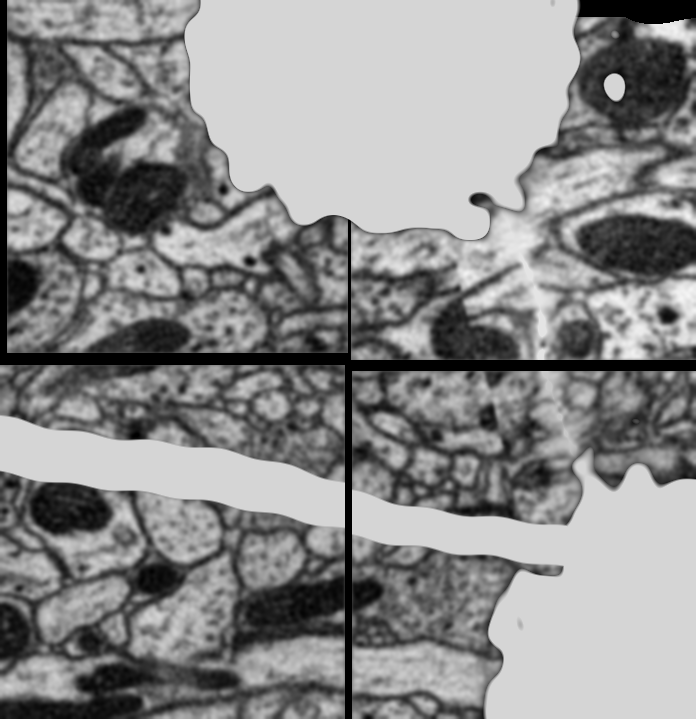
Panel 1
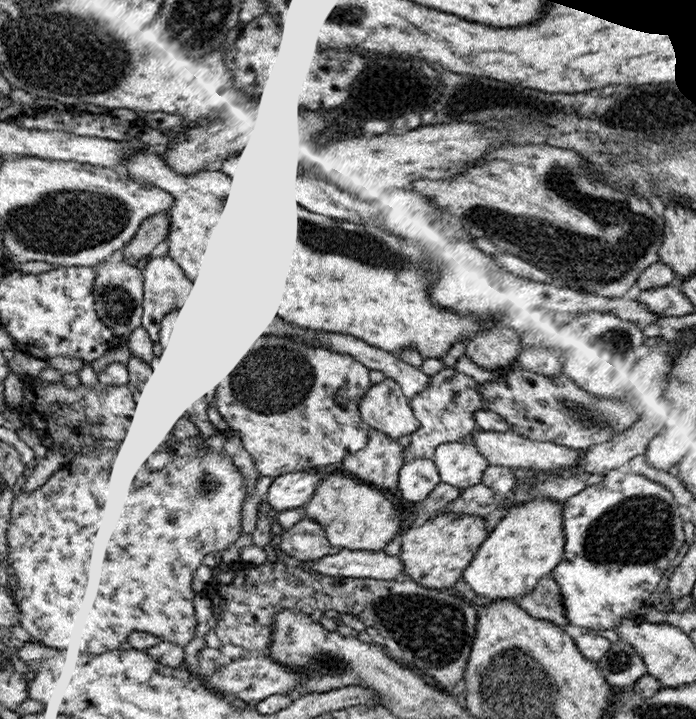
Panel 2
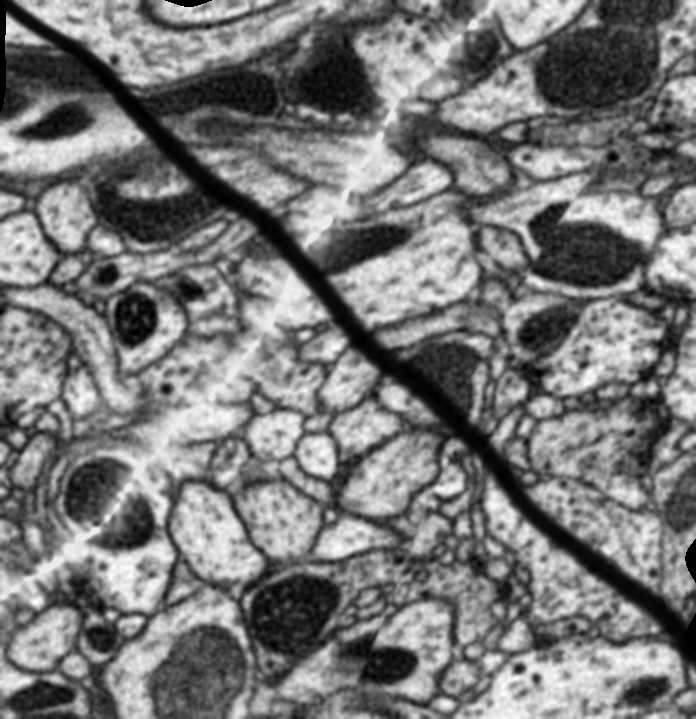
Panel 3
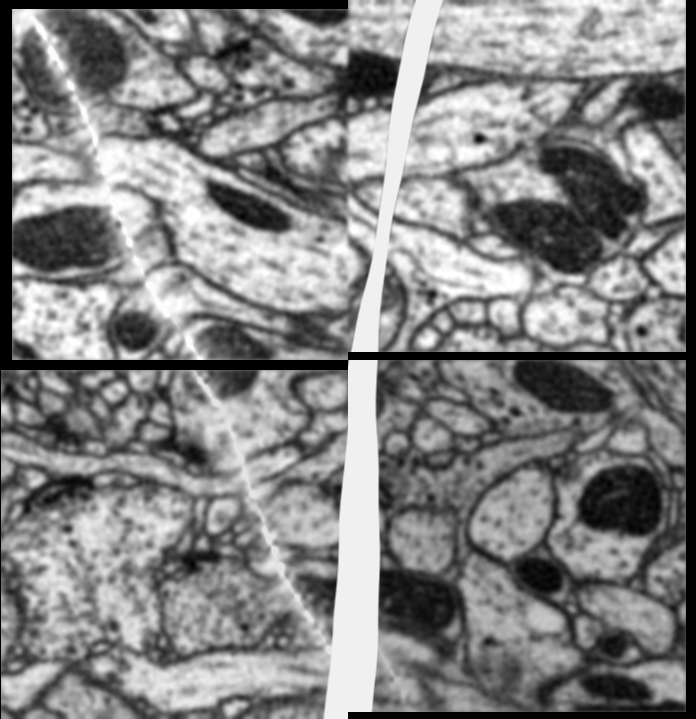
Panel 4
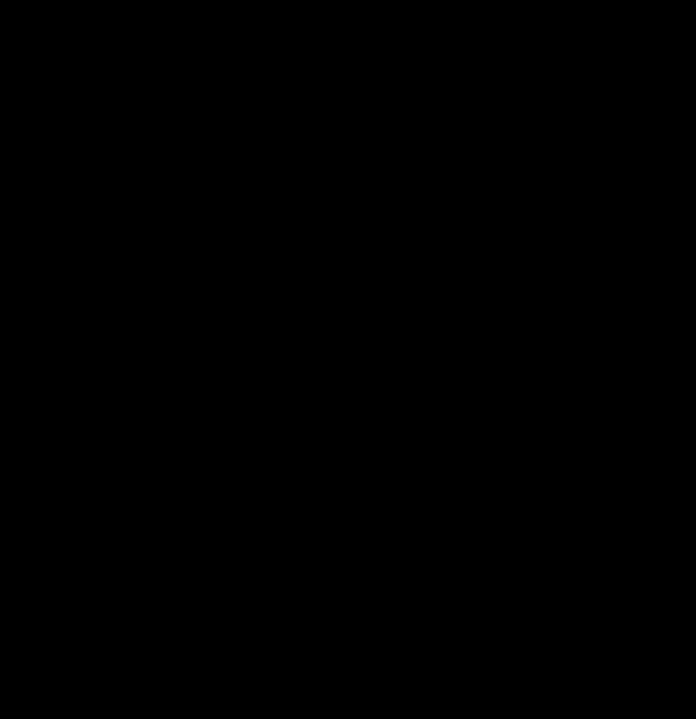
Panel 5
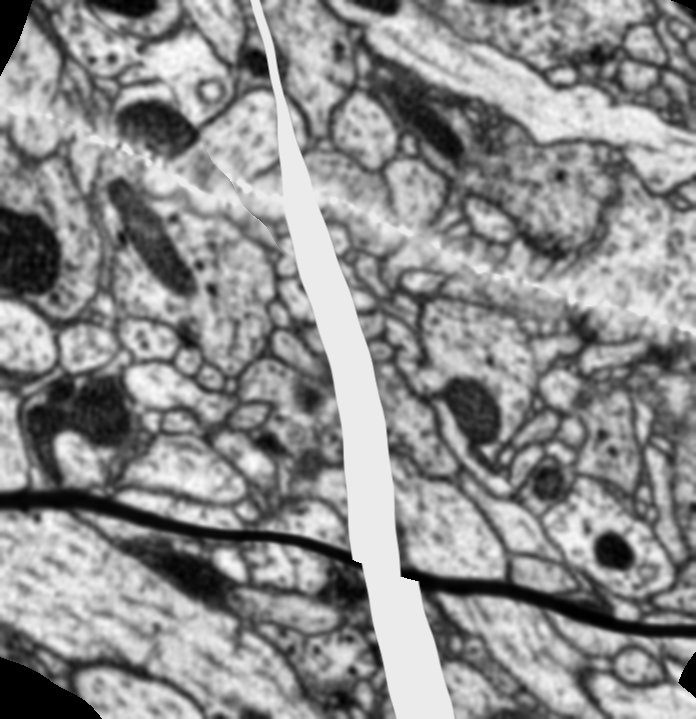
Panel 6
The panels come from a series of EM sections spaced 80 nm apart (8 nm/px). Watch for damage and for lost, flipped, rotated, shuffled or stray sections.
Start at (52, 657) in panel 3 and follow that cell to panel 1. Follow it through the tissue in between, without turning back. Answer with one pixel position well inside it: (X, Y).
(80, 606)

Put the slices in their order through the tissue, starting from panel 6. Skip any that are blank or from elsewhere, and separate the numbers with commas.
6, 1, 4, 2, 3

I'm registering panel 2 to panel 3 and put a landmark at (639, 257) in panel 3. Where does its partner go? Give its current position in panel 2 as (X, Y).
(19, 226)

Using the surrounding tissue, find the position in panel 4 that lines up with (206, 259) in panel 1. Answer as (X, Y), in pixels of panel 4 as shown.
(491, 291)

